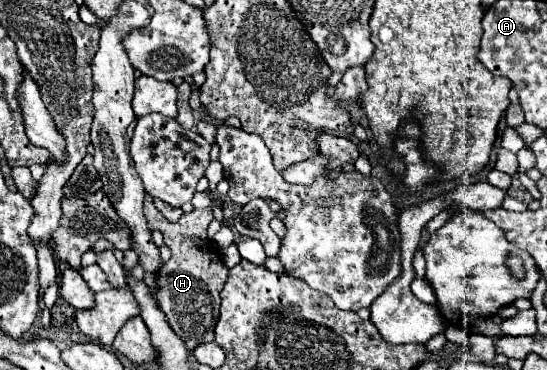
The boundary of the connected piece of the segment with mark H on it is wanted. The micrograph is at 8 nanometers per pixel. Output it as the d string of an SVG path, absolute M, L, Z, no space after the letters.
M152 196L144 198L144 216L150 230L164 234L164 244L170 248L172 258L158 270L158 304L164 310L172 330L194 350L202 342L214 340L214 328L220 314L220 290L228 278L228 268L220 254L212 254L212 242L206 238L206 228L214 220L212 210L192 210L182 214L178 222L168 222L152 204Z

